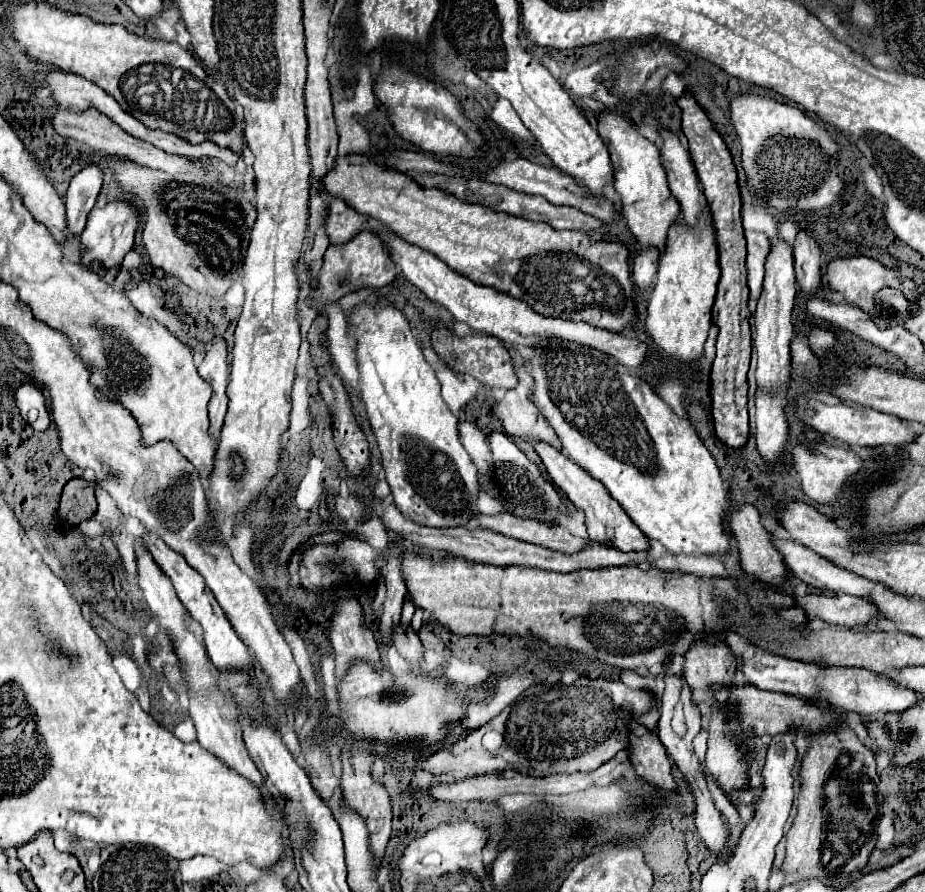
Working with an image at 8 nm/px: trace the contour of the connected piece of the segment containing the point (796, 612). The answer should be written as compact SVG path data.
M788 608L788 610L780 612L780 616L784 616L786 620L790 620L796 626L802 626L806 622L806 616L804 616L804 612L800 608Z

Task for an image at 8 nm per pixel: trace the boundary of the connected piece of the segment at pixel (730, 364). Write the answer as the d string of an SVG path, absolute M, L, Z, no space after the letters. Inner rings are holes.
M692 94L678 98L678 106L682 108L682 132L688 138L692 162L696 174L702 182L704 196L708 200L708 208L712 214L716 244L718 244L718 262L720 262L720 282L718 294L712 308L712 324L718 326L716 338L716 360L710 372L710 398L712 398L712 420L716 436L722 444L730 448L744 448L748 442L750 426L748 426L748 366L750 366L750 310L748 310L748 284L746 284L746 240L742 232L740 220L740 194L736 186L736 172L732 164L732 156L722 140L722 136L714 130L706 112L696 104Z

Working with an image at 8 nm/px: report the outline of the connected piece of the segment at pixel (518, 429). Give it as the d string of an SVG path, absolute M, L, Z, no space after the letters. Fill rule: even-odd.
M510 348L510 354L518 370L520 382L514 390L508 390L506 396L496 404L494 408L496 416L502 420L508 436L526 440L530 444L536 444L536 440L542 440L552 448L562 450L562 444L558 444L558 436L554 436L554 428L546 424L546 418L542 416L542 412L538 412L538 406L530 400L530 390L534 388L532 376L524 370L520 354L512 348Z

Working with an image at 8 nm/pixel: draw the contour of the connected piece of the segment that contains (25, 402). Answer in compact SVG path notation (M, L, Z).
M26 382L16 390L16 404L20 408L22 418L38 432L46 430L50 424L50 416L48 416L48 408L42 396L42 390L36 388L34 384Z

